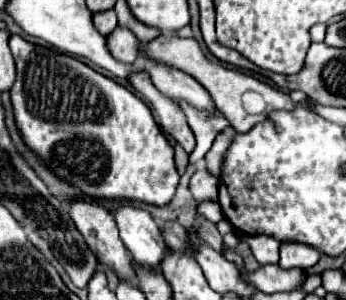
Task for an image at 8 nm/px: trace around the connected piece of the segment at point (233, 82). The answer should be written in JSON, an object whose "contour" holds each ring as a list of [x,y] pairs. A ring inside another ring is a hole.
{"contour":[[[160,36],[160,38],[152,40],[152,42],[148,42],[146,46],[148,46],[148,56],[150,56],[152,60],[164,62],[164,64],[168,64],[168,66],[174,66],[174,68],[178,68],[178,70],[190,74],[192,78],[196,78],[196,80],[208,90],[208,94],[212,96],[216,108],[230,120],[230,124],[232,124],[232,128],[234,128],[236,132],[248,132],[254,124],[264,122],[264,120],[268,118],[268,114],[274,112],[274,110],[294,110],[294,108],[302,108],[300,104],[292,104],[290,96],[284,94],[284,92],[280,92],[280,90],[276,90],[276,88],[272,88],[272,86],[268,86],[268,84],[264,84],[264,82],[260,82],[260,80],[256,80],[256,78],[252,78],[252,76],[248,76],[248,74],[244,74],[244,72],[240,72],[240,70],[232,70],[232,68],[226,68],[226,66],[222,66],[222,64],[210,62],[210,60],[204,56],[204,52],[200,50],[200,46],[198,46],[198,42],[196,42],[194,38],[186,38],[186,40],[184,40],[184,38],[172,36],[172,38],[168,40],[168,38]],[[246,92],[256,92],[256,94],[262,96],[262,100],[264,100],[266,106],[264,106],[264,110],[262,110],[260,114],[250,114],[250,112],[244,110],[244,106],[242,106],[242,96],[244,96]]]}

